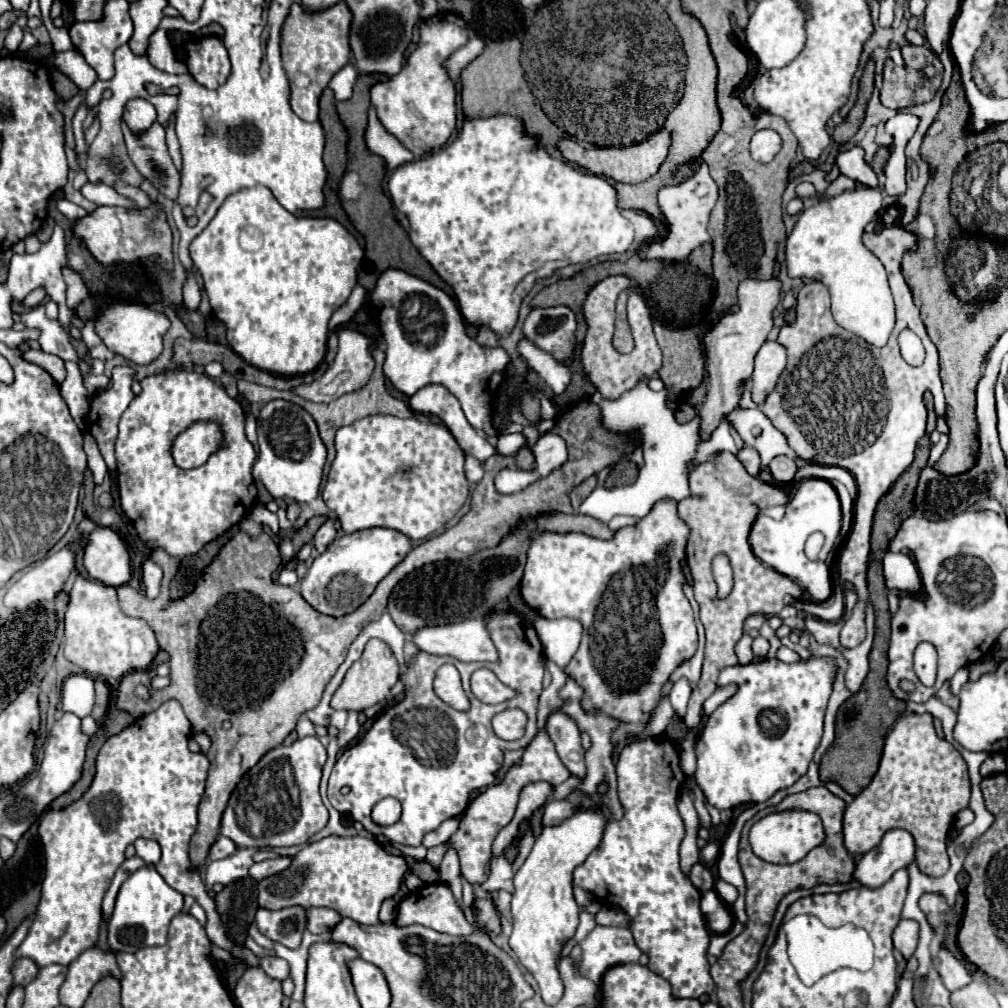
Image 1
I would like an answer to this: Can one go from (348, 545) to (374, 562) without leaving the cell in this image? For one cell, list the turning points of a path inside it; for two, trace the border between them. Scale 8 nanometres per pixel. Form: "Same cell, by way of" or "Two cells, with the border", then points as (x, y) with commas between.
Same cell, by way of (361, 556)

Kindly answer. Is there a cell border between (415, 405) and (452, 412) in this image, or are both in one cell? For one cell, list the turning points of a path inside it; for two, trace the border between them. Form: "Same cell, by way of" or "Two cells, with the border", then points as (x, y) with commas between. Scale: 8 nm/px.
Same cell, by way of (434, 404)

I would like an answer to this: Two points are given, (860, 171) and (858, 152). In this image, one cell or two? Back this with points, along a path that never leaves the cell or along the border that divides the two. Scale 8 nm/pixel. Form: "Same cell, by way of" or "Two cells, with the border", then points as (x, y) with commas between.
Same cell, by way of (858, 162)

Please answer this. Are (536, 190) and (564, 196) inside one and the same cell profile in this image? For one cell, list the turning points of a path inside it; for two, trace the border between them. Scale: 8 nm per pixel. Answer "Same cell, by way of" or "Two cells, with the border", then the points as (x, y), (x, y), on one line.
Same cell, by way of (550, 194)

